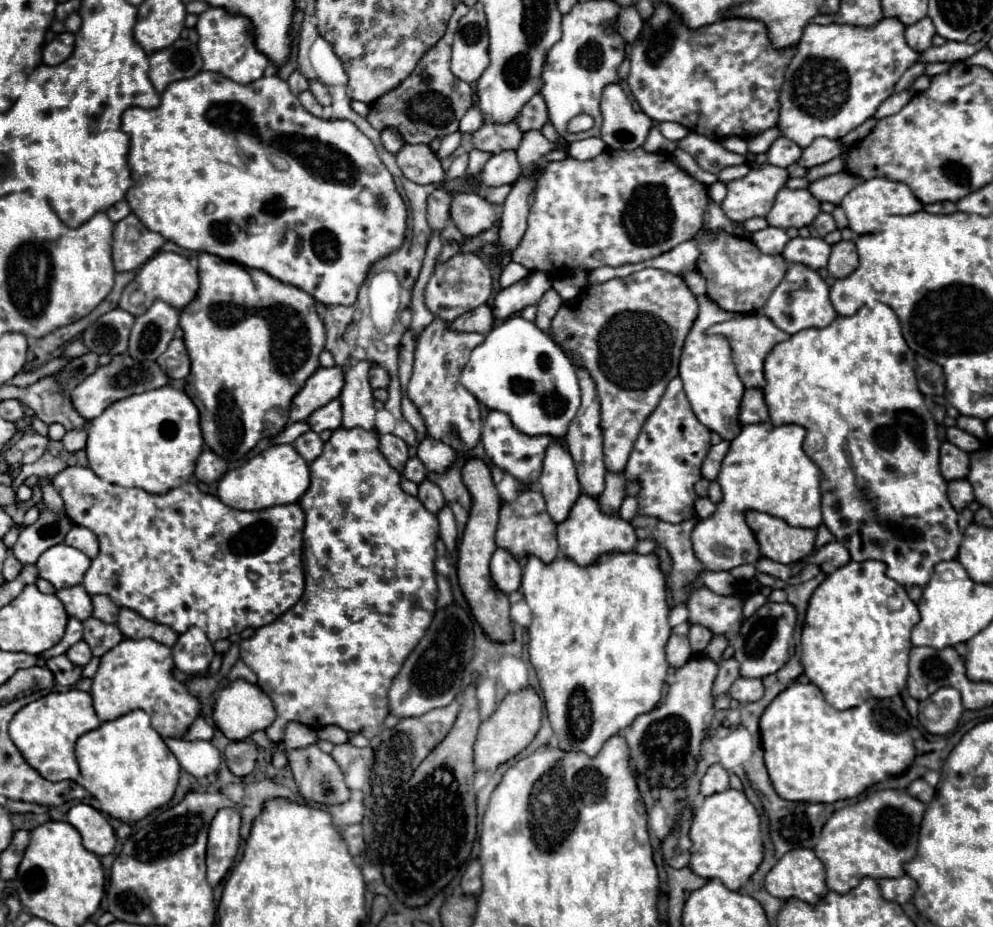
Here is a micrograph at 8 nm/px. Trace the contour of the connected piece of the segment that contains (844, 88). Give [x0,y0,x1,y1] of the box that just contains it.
[778,18,918,148]

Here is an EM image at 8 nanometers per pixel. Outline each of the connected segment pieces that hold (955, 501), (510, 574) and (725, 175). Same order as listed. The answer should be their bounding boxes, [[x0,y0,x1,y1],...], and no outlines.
[[948,478,974,512],[490,548,522,594],[718,164,750,182]]

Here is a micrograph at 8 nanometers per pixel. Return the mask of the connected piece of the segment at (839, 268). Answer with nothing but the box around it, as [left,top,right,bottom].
[828,242,858,278]

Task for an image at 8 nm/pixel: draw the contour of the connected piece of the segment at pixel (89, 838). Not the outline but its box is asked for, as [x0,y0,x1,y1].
[68,804,116,856]

